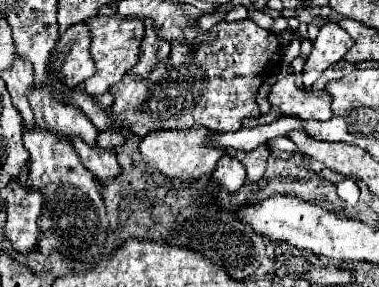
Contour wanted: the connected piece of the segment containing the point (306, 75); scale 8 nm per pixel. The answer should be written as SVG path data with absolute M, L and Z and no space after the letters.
M328 22L320 28L318 38L314 40L312 54L308 56L304 70L302 70L302 82L306 88L310 88L320 74L334 62L342 60L344 54L352 48L352 38L346 30L342 30L338 24Z

